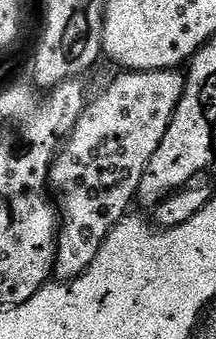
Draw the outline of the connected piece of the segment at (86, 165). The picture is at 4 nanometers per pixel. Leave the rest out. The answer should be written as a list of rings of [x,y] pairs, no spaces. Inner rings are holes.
[[[173,69],[139,73],[122,71],[119,74],[107,83],[106,89],[87,100],[86,110],[80,119],[76,119],[50,168],[50,188],[60,214],[53,276],[62,283],[75,281],[81,273],[88,271],[88,263],[96,259],[100,247],[104,247],[104,239],[108,239],[122,218],[131,212],[130,204],[135,204],[140,179],[144,179],[144,171],[152,155],[156,155],[156,147],[160,147],[160,139],[164,139],[168,123],[172,123],[172,115],[186,86],[185,76]]]

